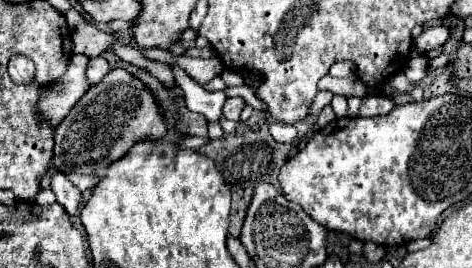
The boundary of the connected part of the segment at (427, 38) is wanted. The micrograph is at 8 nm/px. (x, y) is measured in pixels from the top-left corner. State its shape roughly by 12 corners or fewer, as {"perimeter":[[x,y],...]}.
{"perimeter":[[445,25],[425,29],[413,41],[417,53],[441,47],[449,37]]}

